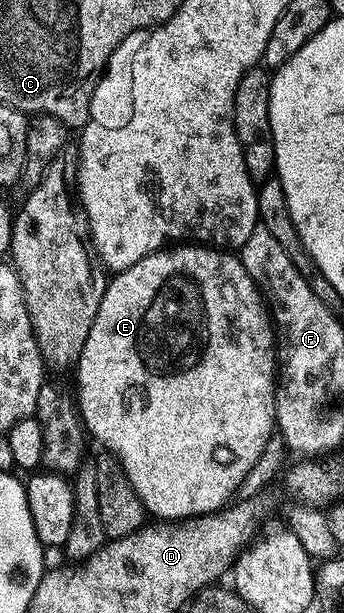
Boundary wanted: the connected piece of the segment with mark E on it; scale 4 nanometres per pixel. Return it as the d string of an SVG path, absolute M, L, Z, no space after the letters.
M177 244L172 248L162 248L153 254L148 254L143 260L139 260L135 264L131 264L131 268L116 271L108 279L105 291L103 292L103 300L99 304L99 312L95 312L95 324L91 324L91 332L87 332L87 344L83 344L83 352L79 356L79 360L75 364L77 370L77 390L75 386L75 397L81 412L81 420L85 424L85 429L97 442L105 445L104 449L108 453L114 455L121 461L123 468L127 472L127 476L131 480L131 484L135 488L135 492L139 496L146 511L150 515L153 514L157 520L189 520L194 516L206 516L214 512L220 511L236 495L240 485L243 484L244 477L250 471L251 466L259 460L260 454L263 452L264 445L267 444L268 438L275 433L275 371L277 368L277 352L275 349L275 331L271 321L271 315L265 305L265 299L262 298L257 285L253 283L253 277L247 272L247 268L243 268L240 257L236 253L226 252L221 248L210 248L205 244Z

